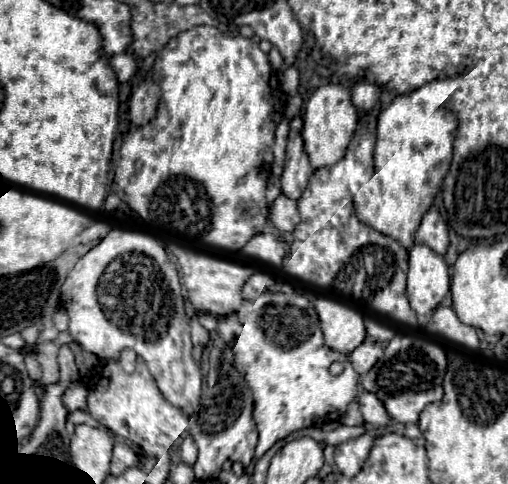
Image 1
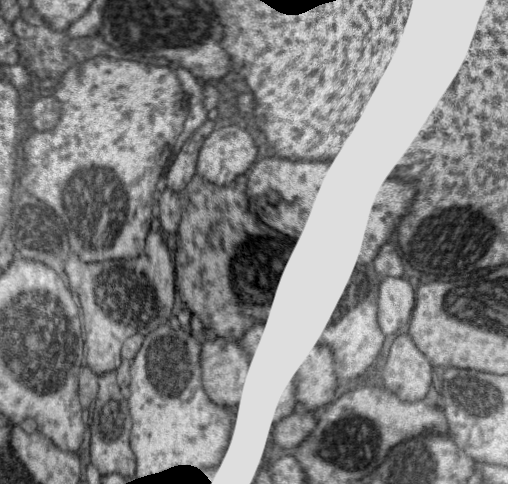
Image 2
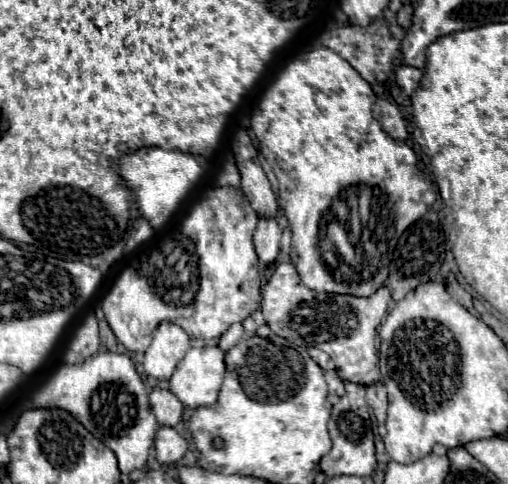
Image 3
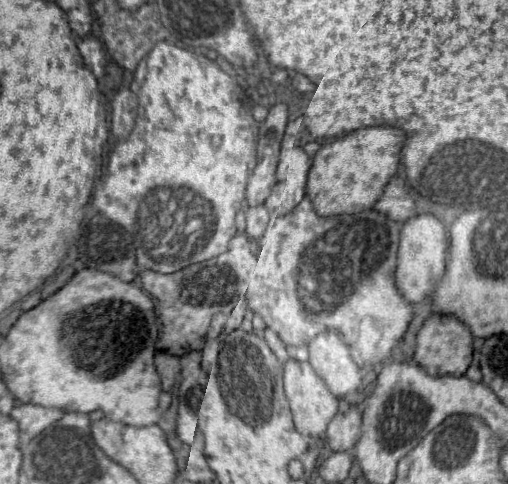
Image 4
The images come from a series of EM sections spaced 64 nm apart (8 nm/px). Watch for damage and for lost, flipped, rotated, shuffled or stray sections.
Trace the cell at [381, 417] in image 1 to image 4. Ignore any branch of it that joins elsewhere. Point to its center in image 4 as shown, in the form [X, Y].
[336, 469]

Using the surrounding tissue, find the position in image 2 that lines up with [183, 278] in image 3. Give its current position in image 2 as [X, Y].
[251, 281]

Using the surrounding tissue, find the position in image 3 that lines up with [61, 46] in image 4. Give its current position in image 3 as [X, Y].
[441, 74]

